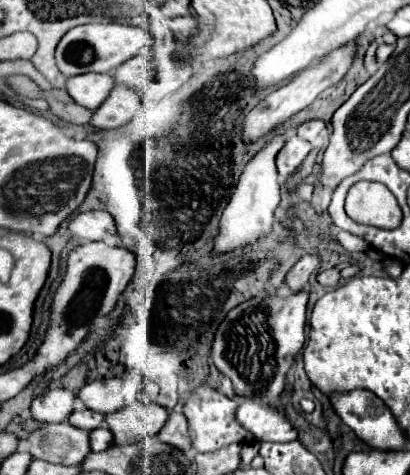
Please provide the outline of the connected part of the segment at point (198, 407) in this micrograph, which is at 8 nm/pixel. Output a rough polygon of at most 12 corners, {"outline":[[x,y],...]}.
{"outline":[[210,386],[192,390],[184,416],[192,450],[252,442],[234,418],[238,398]]}

